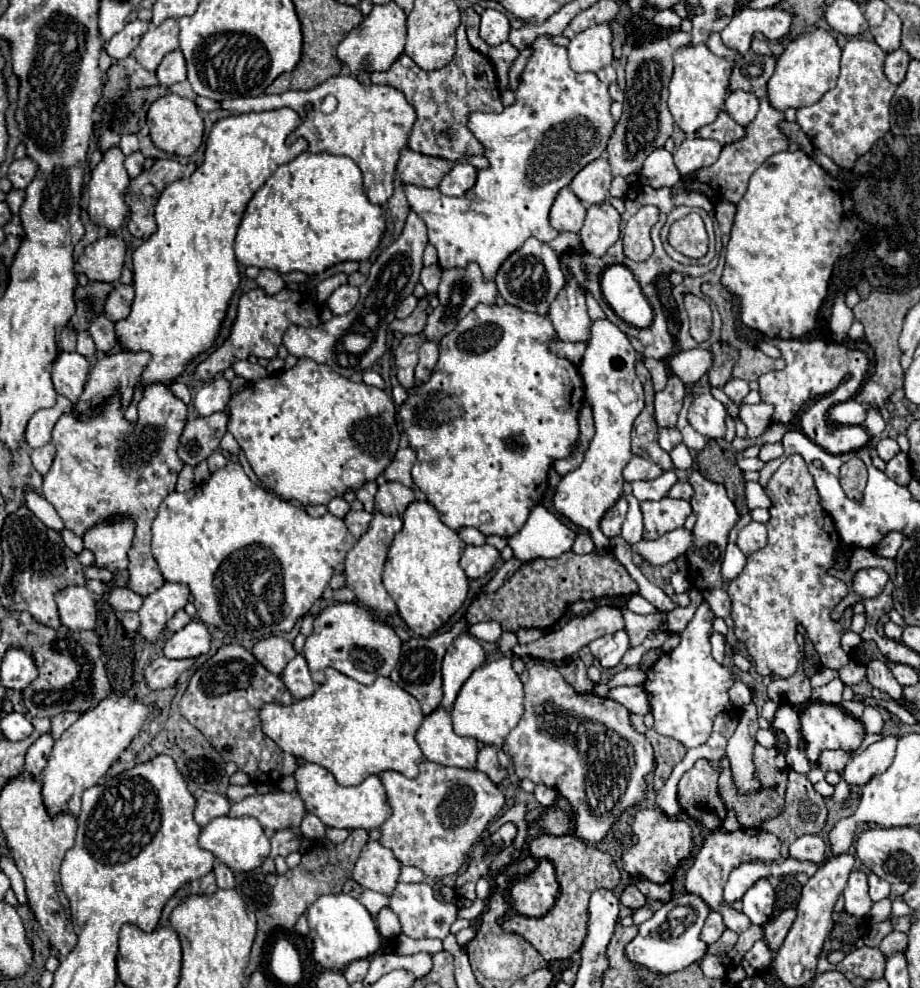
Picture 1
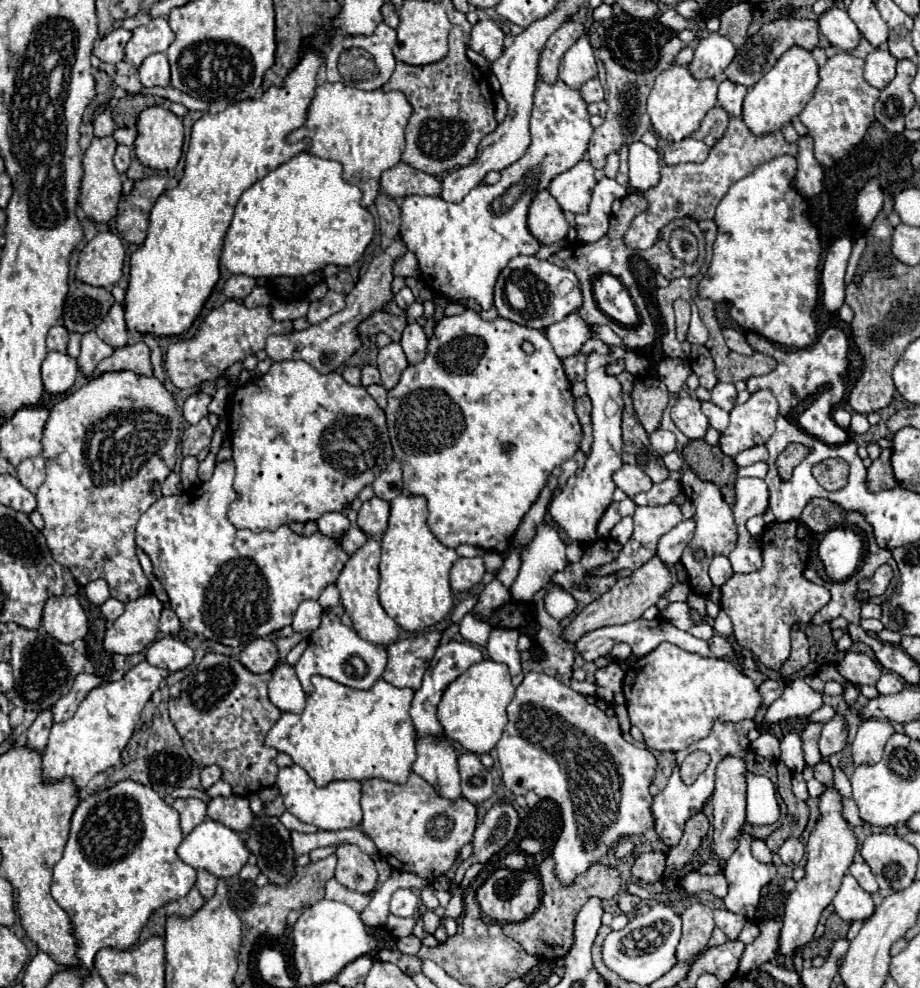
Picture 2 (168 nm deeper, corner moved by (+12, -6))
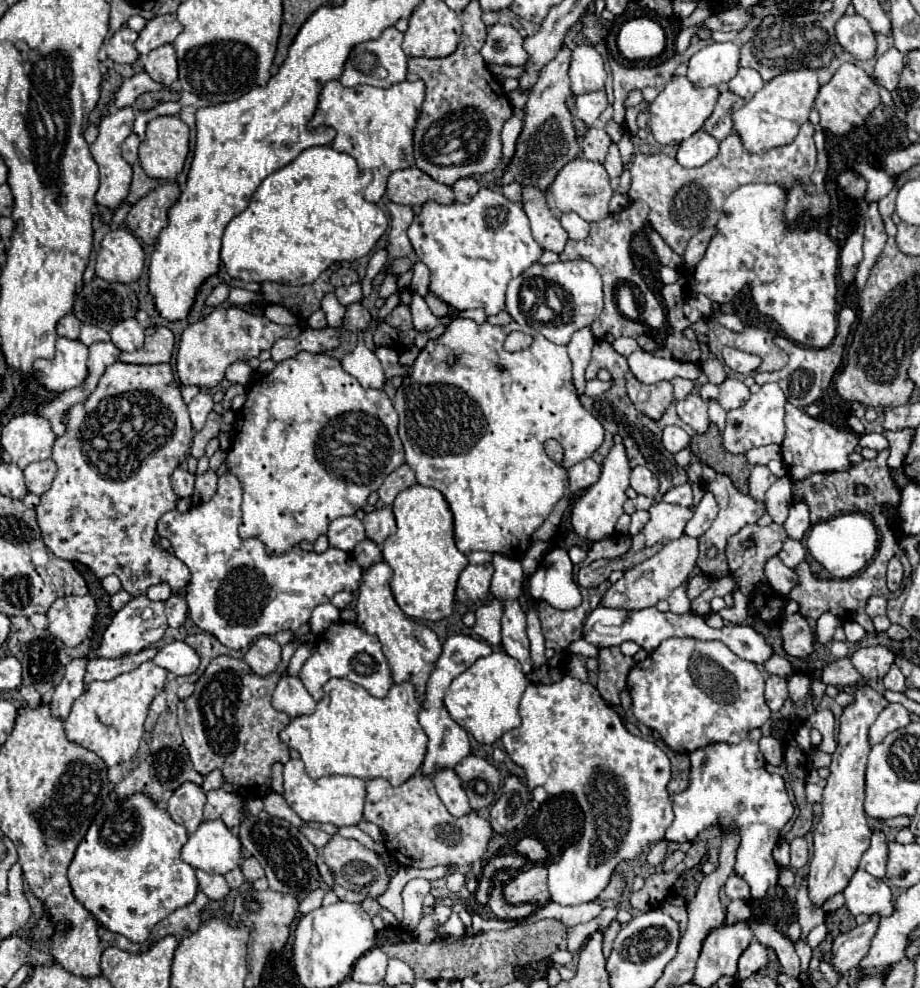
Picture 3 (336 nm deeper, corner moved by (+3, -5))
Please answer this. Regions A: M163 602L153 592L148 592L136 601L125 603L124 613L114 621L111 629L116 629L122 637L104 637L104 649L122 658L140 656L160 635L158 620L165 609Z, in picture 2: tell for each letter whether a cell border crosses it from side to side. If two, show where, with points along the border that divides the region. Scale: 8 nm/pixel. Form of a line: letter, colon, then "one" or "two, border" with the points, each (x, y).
A: one

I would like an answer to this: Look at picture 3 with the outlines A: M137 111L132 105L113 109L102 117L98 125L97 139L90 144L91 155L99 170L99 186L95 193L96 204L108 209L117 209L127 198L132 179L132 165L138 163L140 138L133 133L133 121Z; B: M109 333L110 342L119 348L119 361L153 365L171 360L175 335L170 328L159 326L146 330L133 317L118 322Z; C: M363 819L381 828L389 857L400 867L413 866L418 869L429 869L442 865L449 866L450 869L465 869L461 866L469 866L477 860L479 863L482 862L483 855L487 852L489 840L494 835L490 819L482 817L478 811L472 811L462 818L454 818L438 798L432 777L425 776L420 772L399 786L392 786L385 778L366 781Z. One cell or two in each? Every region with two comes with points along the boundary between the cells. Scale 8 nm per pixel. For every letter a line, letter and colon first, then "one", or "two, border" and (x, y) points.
A: two, border (132, 133), (120, 145), (122, 157), (131, 165)
B: two, border (147, 330), (140, 347), (132, 351), (120, 352)
C: one

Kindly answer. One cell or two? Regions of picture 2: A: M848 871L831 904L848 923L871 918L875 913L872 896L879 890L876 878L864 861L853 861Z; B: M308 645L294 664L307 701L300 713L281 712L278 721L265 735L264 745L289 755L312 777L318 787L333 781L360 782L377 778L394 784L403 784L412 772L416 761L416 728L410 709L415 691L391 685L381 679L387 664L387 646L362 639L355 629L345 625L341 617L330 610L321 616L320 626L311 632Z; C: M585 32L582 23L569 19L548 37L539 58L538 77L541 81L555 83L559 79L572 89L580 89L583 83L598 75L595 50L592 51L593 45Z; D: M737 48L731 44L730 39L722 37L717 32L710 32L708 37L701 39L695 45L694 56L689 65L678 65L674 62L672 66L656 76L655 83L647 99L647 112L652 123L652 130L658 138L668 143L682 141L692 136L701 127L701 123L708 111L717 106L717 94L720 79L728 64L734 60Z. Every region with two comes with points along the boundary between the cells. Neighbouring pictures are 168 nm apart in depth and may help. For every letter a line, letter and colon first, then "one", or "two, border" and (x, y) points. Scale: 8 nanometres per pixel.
A: two, border (849, 873), (859, 885), (871, 896)
B: two, border (380, 679), (369, 688), (360, 689), (315, 674), (310, 679), (312, 692), (307, 695)
C: two, border (584, 34), (561, 56), (558, 64), (558, 78)
D: two, border (689, 65), (688, 69), (697, 78), (710, 77), (719, 80)

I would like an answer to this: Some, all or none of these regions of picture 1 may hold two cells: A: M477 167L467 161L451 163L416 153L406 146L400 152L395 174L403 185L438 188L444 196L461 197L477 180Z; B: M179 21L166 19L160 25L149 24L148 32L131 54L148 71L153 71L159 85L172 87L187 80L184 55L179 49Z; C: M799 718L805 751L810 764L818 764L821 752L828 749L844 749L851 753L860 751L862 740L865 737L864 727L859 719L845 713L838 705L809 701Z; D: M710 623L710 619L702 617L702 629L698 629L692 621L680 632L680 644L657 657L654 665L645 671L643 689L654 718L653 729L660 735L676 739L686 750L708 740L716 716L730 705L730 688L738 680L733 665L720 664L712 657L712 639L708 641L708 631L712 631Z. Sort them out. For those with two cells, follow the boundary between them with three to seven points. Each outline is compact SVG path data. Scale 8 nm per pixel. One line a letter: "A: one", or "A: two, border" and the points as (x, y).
A: two, border (452, 163), (449, 171), (439, 182), (438, 187)
B: two, border (178, 48), (168, 52), (159, 61), (155, 71)
C: one
D: one

